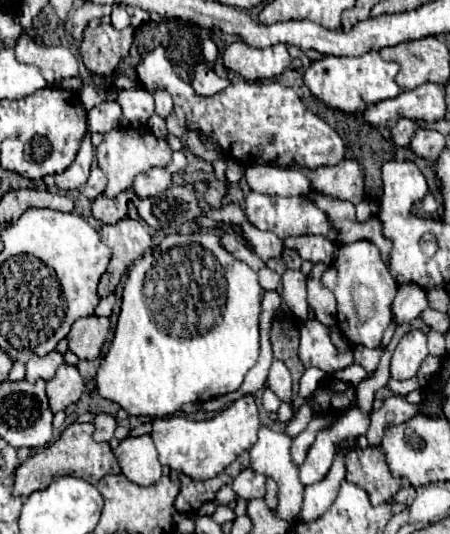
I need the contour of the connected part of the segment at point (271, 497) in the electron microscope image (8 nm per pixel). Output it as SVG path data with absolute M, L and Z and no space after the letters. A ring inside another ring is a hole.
M268 478L266 488L268 488L268 492L266 492L264 502L270 506L270 510L276 510L276 504L278 504L278 486L274 484L274 480L272 480L272 478Z

